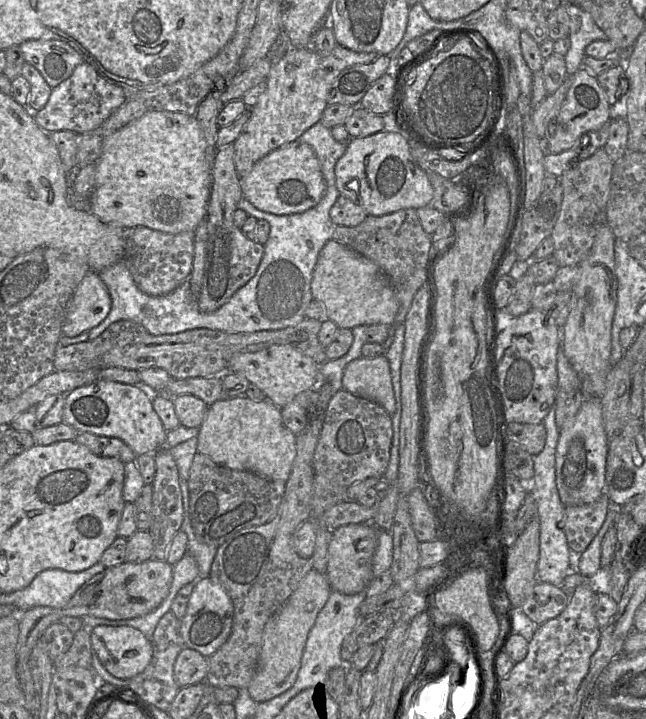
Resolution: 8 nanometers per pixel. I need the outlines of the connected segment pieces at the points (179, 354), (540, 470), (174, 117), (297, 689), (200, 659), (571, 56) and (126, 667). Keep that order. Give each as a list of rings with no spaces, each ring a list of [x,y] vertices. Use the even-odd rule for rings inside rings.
[[[304,318],[300,323],[298,323],[295,326],[287,327],[285,329],[281,330],[262,330],[262,331],[257,331],[257,332],[250,332],[250,333],[226,333],[223,331],[217,331],[217,330],[211,330],[207,328],[197,328],[197,329],[192,329],[192,330],[186,330],[180,333],[176,334],[166,334],[166,335],[152,335],[150,334],[143,326],[140,324],[129,321],[129,320],[119,320],[111,325],[109,325],[98,337],[92,340],[86,340],[83,342],[71,344],[65,347],[58,346],[55,350],[54,353],[54,359],[53,359],[53,365],[54,369],[56,371],[84,371],[87,369],[103,369],[103,368],[112,368],[112,367],[117,367],[117,368],[124,368],[124,369],[129,369],[129,370],[134,370],[134,371],[139,371],[142,369],[150,368],[150,367],[158,367],[161,368],[165,371],[167,371],[172,378],[174,379],[187,379],[187,378],[194,378],[194,377],[210,377],[210,376],[215,376],[215,375],[222,375],[225,372],[228,372],[228,365],[231,361],[231,359],[236,356],[237,354],[243,354],[243,353],[252,353],[252,352],[257,352],[262,349],[266,349],[270,346],[273,345],[286,345],[293,347],[299,351],[301,351],[303,354],[311,357],[319,366],[322,365],[326,361],[332,361],[332,360],[327,360],[325,357],[325,352],[324,349],[318,339],[318,333],[321,327],[321,322],[318,320],[312,319],[312,318]]]
[[[554,405],[543,420],[546,429],[546,443],[543,450],[534,455],[534,475],[530,482],[533,497],[537,504],[537,514],[540,523],[539,560],[537,565],[537,580],[555,586],[562,586],[565,577],[572,572],[570,565],[570,548],[564,528],[564,505],[562,504],[556,485],[556,447],[559,430],[556,425]]]
[[[148,110],[140,118],[116,130],[103,141],[101,154],[94,162],[96,166],[95,183],[89,197],[90,212],[104,223],[118,224],[123,228],[142,225],[171,234],[183,231],[195,231],[198,224],[203,219],[207,219],[207,207],[212,187],[212,166],[208,162],[206,147],[206,139],[195,115],[166,110]]]
[[[366,589],[352,595],[331,590],[326,604],[318,613],[315,623],[308,634],[296,681],[293,686],[287,690],[290,691],[290,693],[294,693],[292,698],[307,688],[323,686],[327,673],[331,669],[349,663],[341,659],[341,645],[344,638],[353,632],[355,626],[360,621],[359,606],[366,597]]]
[[[185,647],[180,651],[173,670],[175,681],[180,688],[204,682],[207,673],[207,657],[189,647]]]
[[[565,2],[565,7],[570,16],[570,48],[564,56],[566,72],[569,76],[582,67],[583,59],[586,57],[585,48],[590,43],[608,38],[588,12],[572,2]]]
[[[97,625],[90,629],[90,640],[102,665],[119,679],[143,672],[152,658],[150,640],[131,626]]]

